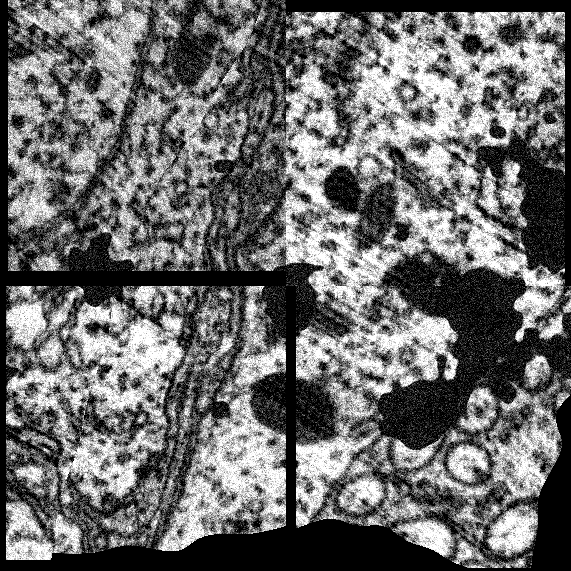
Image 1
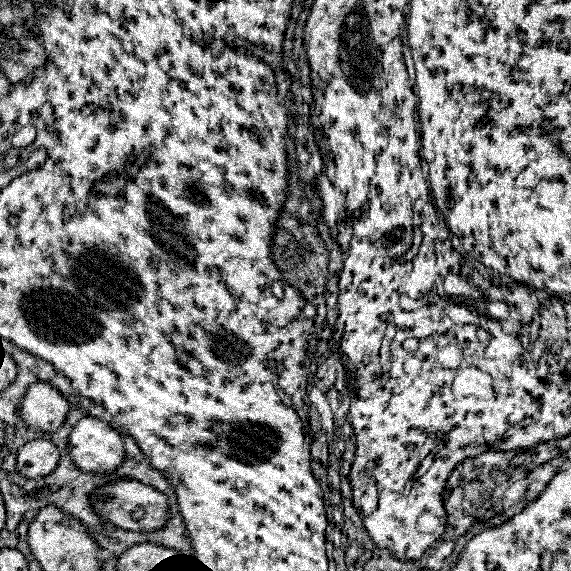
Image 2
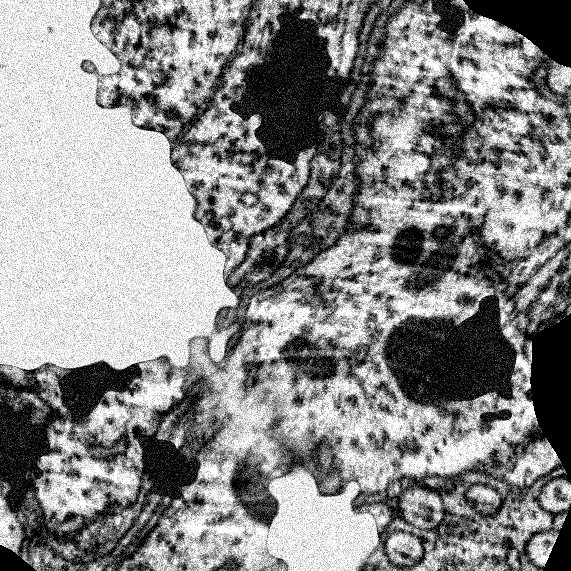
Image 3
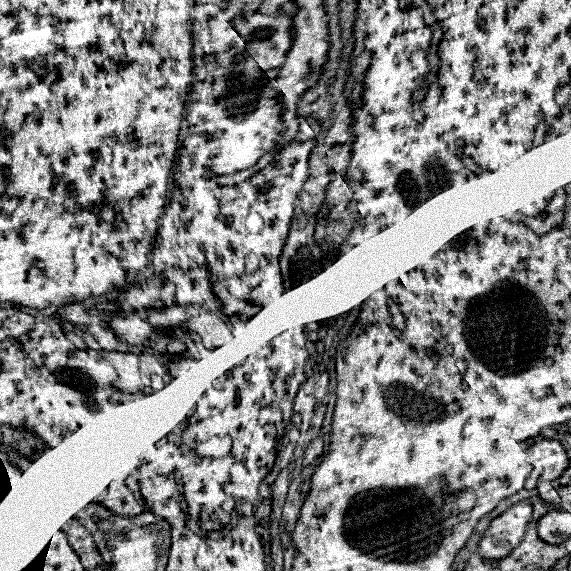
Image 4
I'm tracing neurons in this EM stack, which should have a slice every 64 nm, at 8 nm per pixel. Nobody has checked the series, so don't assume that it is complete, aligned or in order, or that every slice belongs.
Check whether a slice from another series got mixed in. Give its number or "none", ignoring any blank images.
none

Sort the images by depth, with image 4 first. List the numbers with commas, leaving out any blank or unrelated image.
4, 3, 1, 2

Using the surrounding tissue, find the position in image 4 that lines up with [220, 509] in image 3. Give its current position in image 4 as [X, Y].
[338, 560]

